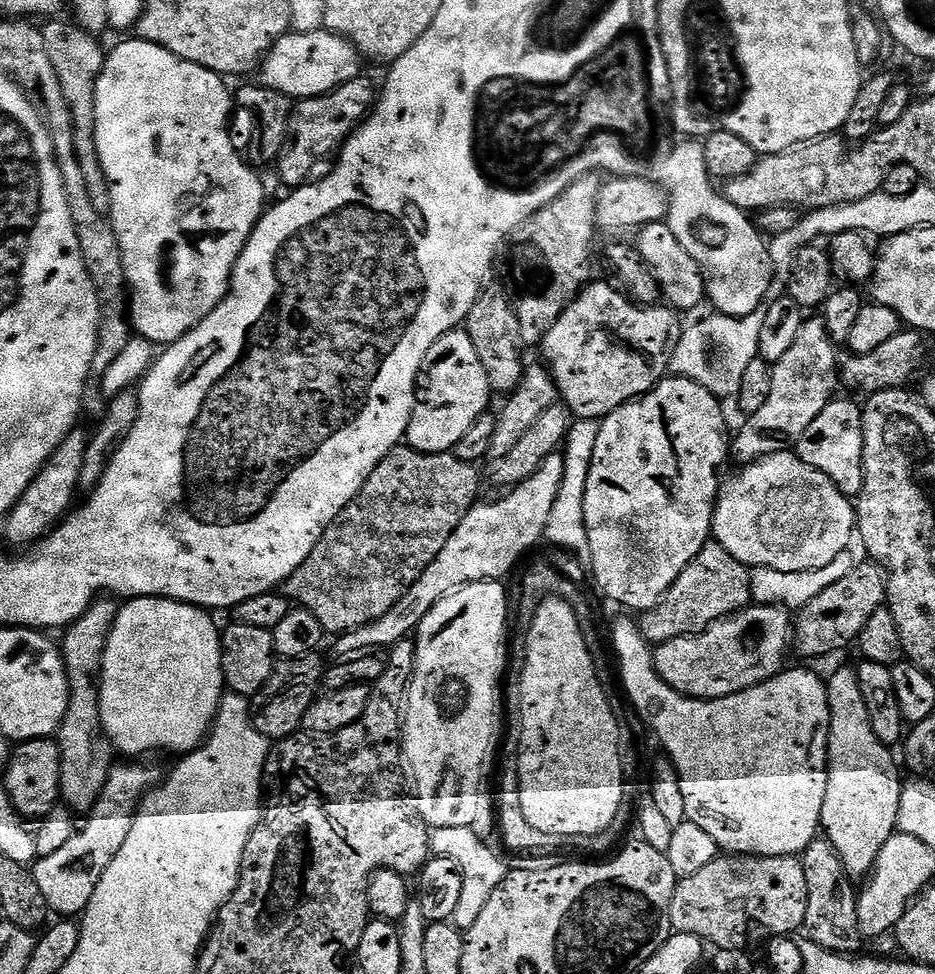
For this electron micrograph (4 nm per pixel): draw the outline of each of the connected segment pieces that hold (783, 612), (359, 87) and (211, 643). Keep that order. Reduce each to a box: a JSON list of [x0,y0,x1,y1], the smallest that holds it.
[[655,606,794,701],[274,79,374,189],[98,596,226,754]]

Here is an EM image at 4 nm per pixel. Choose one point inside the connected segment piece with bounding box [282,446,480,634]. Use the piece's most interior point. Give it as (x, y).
(366, 561)

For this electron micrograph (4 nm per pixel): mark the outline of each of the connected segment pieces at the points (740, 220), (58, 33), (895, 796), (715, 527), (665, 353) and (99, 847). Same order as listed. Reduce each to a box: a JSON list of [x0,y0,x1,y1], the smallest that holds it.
[[668,172,773,317],[43,22,112,217],[818,667,902,878],[711,451,857,572],[542,282,681,420],[32,764,162,918]]

